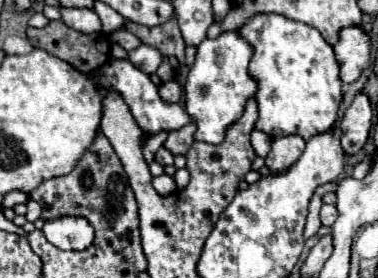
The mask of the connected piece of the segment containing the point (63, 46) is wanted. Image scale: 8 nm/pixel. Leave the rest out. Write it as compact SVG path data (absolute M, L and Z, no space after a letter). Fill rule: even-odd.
M51 20L45 28L29 28L27 38L29 38L31 46L41 48L53 56L59 56L61 60L69 62L71 66L75 66L81 72L91 72L91 70L99 68L101 64L105 64L109 58L109 42L103 34L81 34L73 28L67 28L61 20Z

